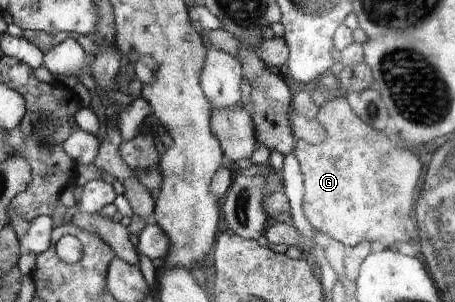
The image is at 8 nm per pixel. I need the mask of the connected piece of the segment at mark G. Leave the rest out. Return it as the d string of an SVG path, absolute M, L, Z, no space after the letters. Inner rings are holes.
M342 96L327 99L319 108L315 119L321 124L325 139L317 145L297 139L293 150L303 174L304 194L301 206L310 224L316 231L341 242L346 248L356 246L362 241L380 242L386 248L396 242L406 242L410 238L406 226L414 208L414 190L422 174L418 158L388 140L384 132L378 132L360 120L350 108L347 98Z

